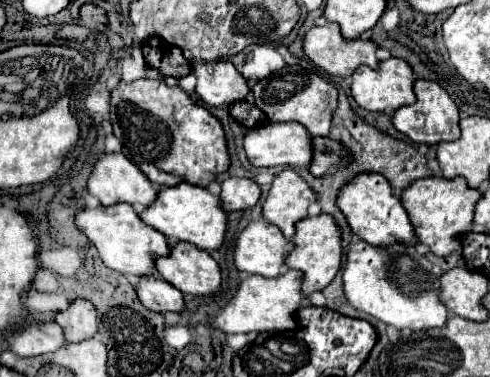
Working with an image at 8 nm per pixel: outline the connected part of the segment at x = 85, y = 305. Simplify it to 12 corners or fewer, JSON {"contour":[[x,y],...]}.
{"contour":[[88,300],[56,314],[68,342],[98,334],[98,314]]}

